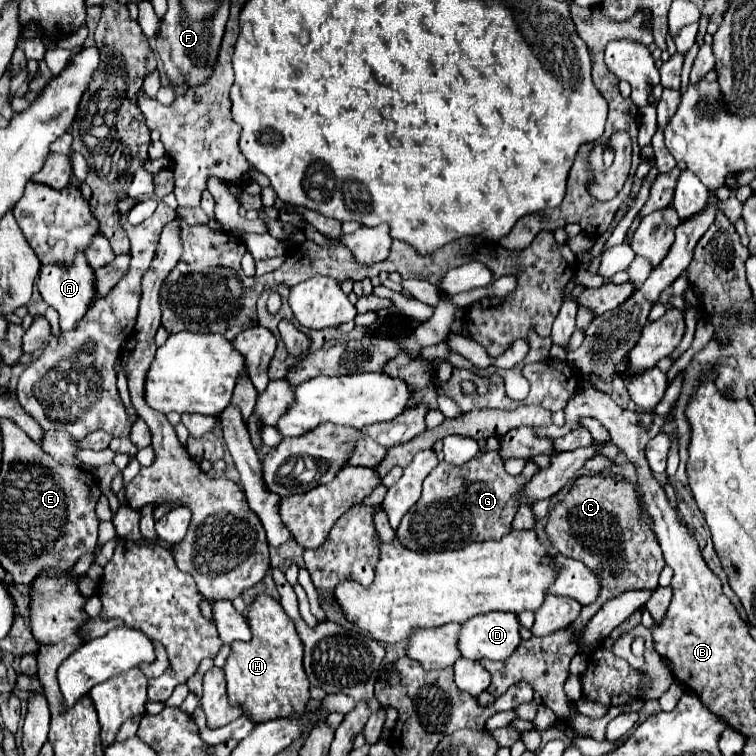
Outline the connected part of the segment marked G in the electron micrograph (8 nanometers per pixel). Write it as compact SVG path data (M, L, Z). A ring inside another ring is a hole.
M484 451L466 467L452 467L444 461L424 479L420 501L410 509L398 527L398 541L410 551L460 549L468 543L502 539L512 531L512 519L518 511L516 497L540 467L528 459L520 475L510 475L500 461L500 451Z

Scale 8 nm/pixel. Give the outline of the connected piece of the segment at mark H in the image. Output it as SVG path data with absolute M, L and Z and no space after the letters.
M266 593L254 597L252 605L246 607L244 617L250 625L252 639L248 643L234 641L224 667L230 703L240 703L256 723L306 711L310 683L302 667L302 643L294 621L286 615L282 605Z

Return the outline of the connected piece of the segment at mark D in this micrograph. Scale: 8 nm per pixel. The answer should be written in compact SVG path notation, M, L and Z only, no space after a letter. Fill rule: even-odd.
M494 611L462 623L460 653L466 659L504 661L520 645L520 619L516 613Z

